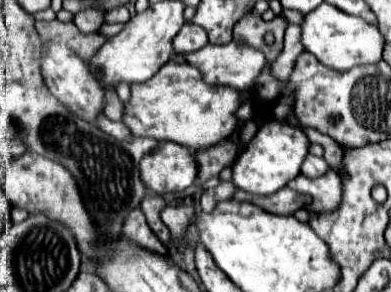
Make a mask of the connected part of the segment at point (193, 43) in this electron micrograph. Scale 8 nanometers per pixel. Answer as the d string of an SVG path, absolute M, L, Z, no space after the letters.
M187 23L173 39L173 55L183 57L191 51L201 49L203 45L207 45L207 33L201 27Z

